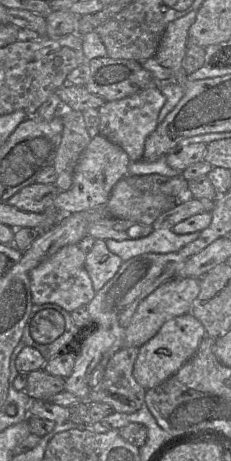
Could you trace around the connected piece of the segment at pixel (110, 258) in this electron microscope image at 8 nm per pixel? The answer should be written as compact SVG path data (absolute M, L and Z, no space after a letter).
M95 239L85 260L94 290L100 290L116 274L122 263L123 260L108 249L105 240Z

